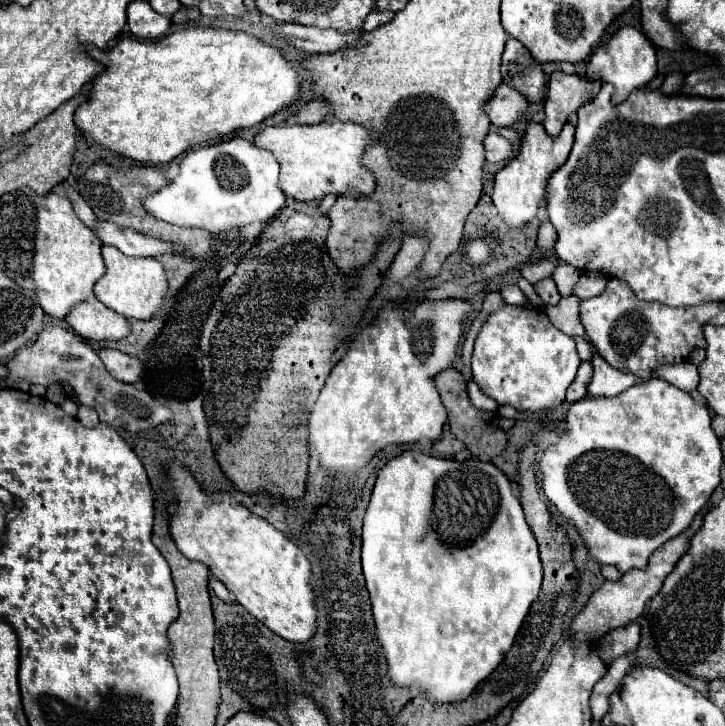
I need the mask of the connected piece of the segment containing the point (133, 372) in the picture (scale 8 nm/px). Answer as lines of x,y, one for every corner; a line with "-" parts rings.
101,348
99,358
105,364
107,372
121,382
137,382
143,376
143,364
137,358
129,358
115,348

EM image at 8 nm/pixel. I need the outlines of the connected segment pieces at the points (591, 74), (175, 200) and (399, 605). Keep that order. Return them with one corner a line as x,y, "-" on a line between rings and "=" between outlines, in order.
623,26
619,28
611,40
597,48
587,64
587,78
589,80
603,80
611,82
615,86
613,94
613,104
621,104
627,100
627,96
645,84
649,84
657,74
657,58
655,58
655,48
653,44
633,26
=
243,138
191,150
181,162
181,174
167,188
145,198
145,208
155,218
175,224
227,232
233,226
269,222
287,202
277,186
279,164
275,158
=
407,450
387,462
377,476
363,522
363,574
367,580
367,590
371,594
377,638
385,650
385,658
389,664
389,678
397,686
417,686
421,692
427,692
435,702
459,702
467,698
475,690
475,686
497,668
497,664
503,660
503,654
507,654
507,650
511,648
529,612
529,606
533,604
541,588
541,561
537,542
525,520
519,498
513,494
509,478
491,462
481,462
477,458
457,462
415,450

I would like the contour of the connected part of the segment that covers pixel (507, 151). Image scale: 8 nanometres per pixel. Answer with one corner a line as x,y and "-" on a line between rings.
489,132
483,140
483,146
485,146
487,162
503,162
503,160
509,160
513,154
509,140
499,136
497,132

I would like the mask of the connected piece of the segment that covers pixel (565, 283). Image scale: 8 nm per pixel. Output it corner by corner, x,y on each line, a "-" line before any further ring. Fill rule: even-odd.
559,262
559,266
553,272
553,280
555,280
561,296
571,296
573,286
579,280
579,270
569,266
569,264
565,264
565,262

